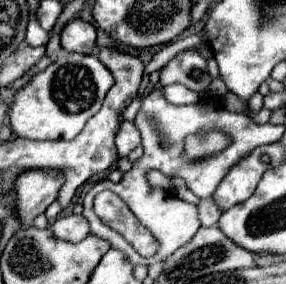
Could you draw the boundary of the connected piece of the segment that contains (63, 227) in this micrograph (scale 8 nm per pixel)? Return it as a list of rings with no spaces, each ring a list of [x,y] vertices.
[[[68,214],[68,216],[56,218],[56,222],[52,224],[52,232],[60,240],[80,242],[80,240],[84,240],[88,236],[90,226],[86,224],[86,218],[82,214]]]

